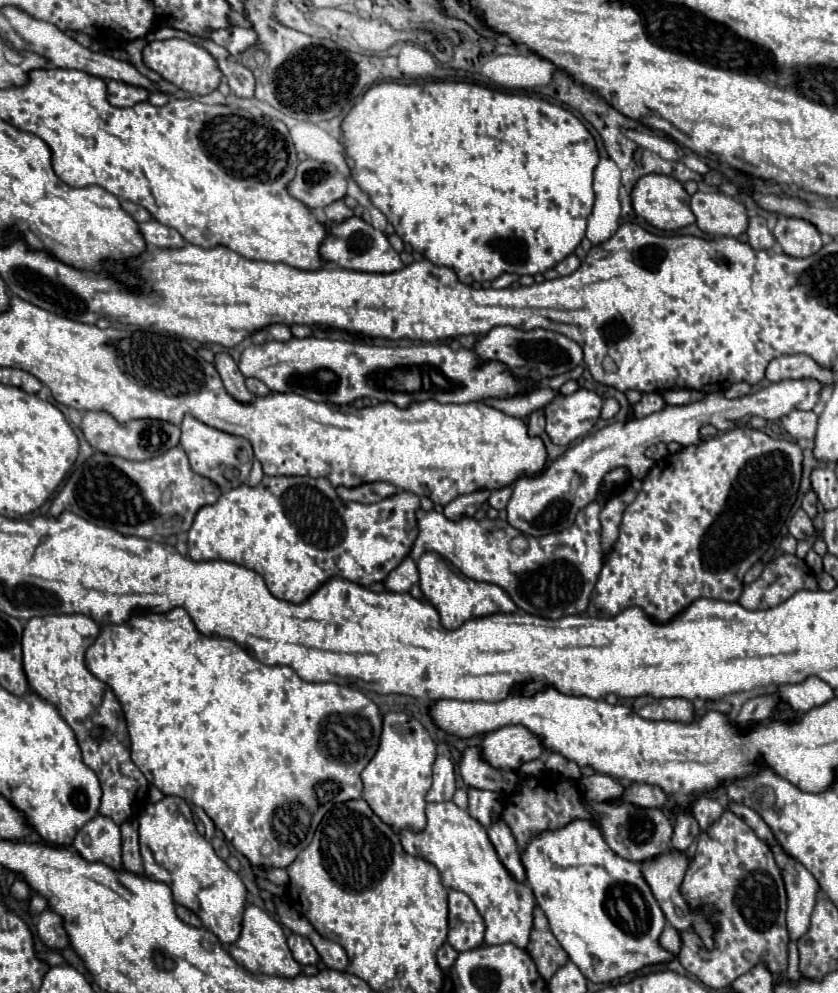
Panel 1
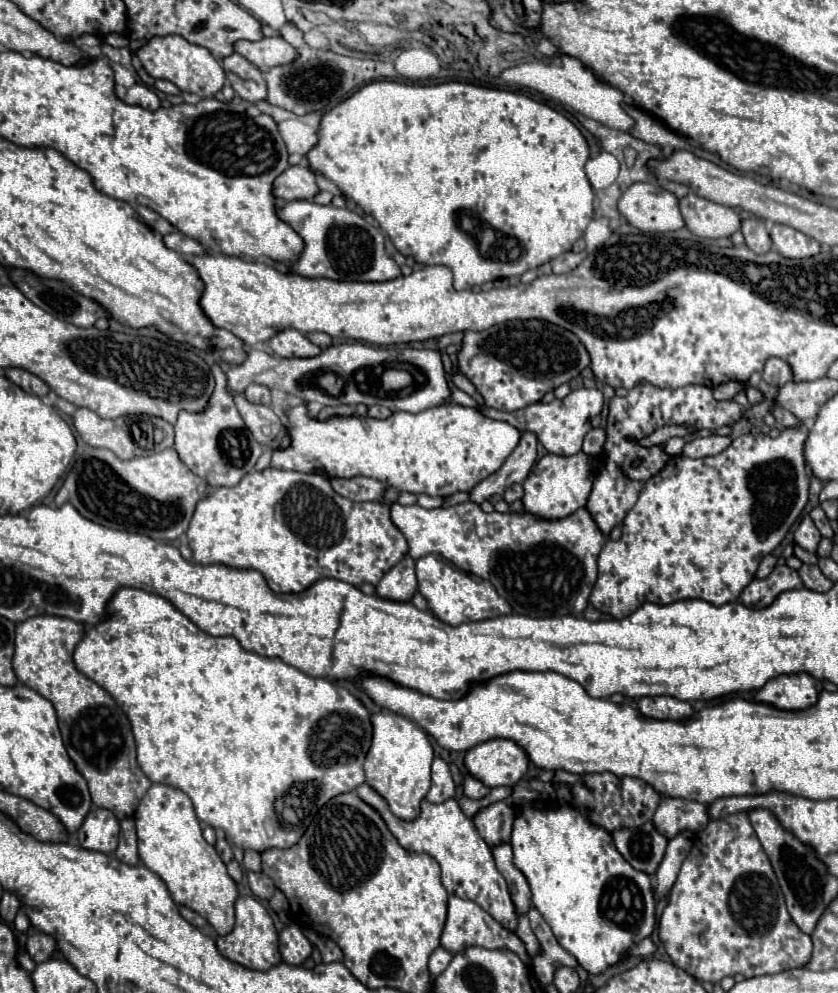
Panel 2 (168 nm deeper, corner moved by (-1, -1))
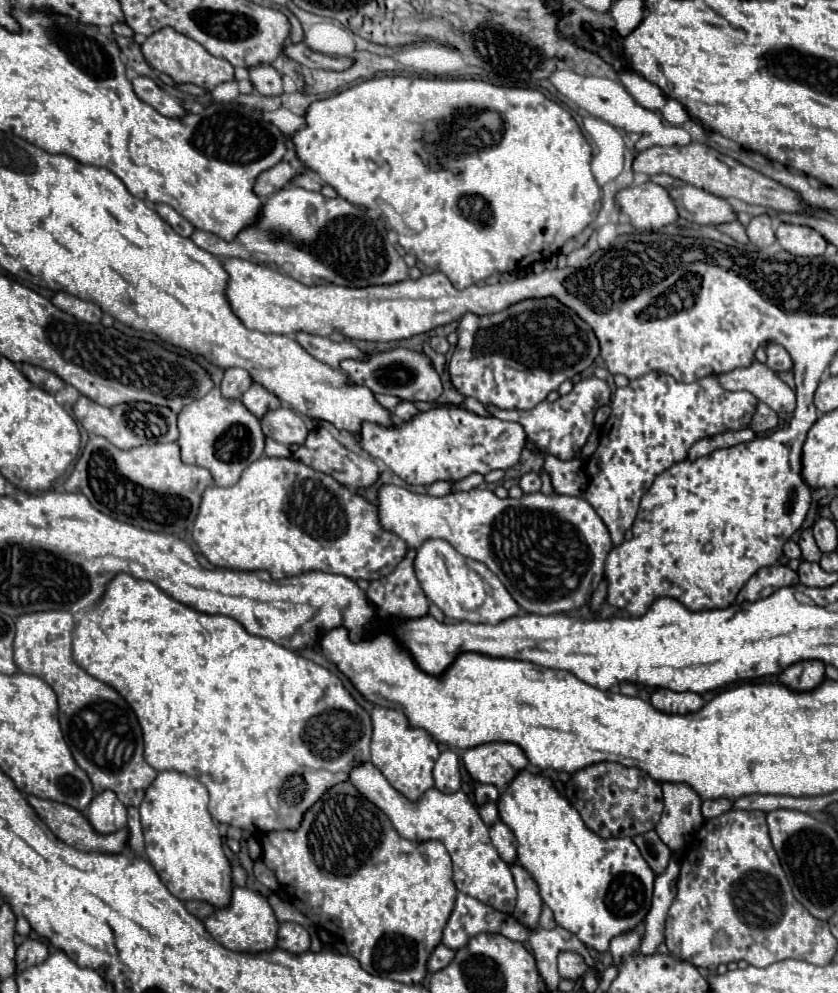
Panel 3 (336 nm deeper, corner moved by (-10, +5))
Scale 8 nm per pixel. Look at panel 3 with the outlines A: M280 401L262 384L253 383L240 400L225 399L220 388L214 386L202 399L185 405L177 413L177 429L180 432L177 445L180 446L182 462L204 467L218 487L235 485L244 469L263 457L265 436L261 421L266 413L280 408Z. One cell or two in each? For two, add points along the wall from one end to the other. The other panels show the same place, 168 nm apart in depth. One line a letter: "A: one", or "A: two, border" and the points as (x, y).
A: two, border (238, 400), (249, 411), (260, 422)

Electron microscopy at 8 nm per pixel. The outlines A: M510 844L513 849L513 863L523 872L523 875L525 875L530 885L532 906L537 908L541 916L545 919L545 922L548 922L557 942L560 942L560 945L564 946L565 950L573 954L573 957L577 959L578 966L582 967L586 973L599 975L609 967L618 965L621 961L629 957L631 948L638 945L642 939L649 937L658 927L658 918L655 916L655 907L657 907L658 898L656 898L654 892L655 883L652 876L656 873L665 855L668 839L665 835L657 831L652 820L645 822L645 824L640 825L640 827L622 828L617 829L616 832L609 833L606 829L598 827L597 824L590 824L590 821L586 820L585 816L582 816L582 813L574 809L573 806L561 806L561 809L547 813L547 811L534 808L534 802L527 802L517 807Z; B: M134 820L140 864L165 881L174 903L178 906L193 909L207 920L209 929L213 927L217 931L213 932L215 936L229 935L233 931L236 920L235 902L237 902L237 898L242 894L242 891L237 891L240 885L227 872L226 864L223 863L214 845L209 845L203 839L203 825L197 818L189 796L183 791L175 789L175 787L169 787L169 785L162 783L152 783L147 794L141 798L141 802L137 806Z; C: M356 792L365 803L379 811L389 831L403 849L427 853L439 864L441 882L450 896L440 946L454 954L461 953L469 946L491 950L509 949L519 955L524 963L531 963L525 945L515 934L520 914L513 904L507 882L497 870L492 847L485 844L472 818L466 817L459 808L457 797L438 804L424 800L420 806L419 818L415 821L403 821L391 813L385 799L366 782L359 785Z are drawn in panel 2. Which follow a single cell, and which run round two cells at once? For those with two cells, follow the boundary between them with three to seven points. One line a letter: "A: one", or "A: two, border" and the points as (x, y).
A: two, border (611, 833), (610, 837), (616, 850), (634, 868), (652, 875)
B: one
C: two, border (449, 895), (453, 893), (462, 898), (473, 900), (504, 928), (514, 933)

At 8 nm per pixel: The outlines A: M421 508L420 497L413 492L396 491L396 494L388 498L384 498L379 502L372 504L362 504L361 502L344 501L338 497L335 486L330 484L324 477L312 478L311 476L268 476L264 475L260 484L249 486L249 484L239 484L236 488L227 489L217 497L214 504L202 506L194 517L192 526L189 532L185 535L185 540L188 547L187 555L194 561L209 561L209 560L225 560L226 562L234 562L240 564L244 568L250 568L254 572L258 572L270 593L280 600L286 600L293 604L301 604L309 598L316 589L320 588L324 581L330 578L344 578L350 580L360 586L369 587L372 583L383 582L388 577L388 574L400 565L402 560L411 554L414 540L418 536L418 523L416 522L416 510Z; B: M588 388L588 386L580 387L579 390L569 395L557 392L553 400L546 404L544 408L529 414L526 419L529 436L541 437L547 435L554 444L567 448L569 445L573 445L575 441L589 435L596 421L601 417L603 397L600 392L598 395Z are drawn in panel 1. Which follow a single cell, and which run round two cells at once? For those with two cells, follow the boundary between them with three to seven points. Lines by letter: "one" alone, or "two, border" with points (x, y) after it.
A: one
B: two, border (541, 409), (545, 419), (545, 434)

